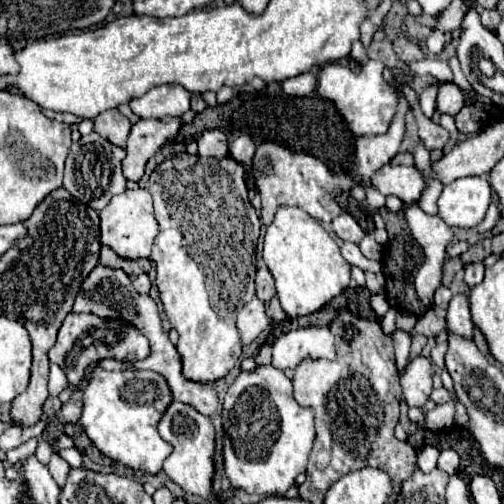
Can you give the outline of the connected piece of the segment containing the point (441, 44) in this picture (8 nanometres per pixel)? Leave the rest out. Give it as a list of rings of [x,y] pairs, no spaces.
[[[435,30],[427,40],[428,50],[435,54],[439,54],[444,49],[445,45],[445,34],[438,30]]]

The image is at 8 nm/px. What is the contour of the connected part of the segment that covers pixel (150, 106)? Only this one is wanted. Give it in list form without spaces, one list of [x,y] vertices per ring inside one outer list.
[[[164,84],[130,100],[130,110],[140,118],[182,116],[190,110],[190,92],[178,84]]]

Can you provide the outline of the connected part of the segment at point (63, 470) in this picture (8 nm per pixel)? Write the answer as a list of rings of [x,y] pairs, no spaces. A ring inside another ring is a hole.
[[[52,454],[50,462],[48,462],[48,470],[50,470],[52,478],[56,480],[56,484],[58,484],[58,486],[64,486],[64,482],[66,482],[66,474],[68,474],[68,470],[70,470],[68,462],[66,462],[62,456]]]

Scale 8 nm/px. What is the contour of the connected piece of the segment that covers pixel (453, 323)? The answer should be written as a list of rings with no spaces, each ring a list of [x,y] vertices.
[[[462,292],[454,294],[448,304],[448,330],[456,332],[460,336],[466,336],[466,338],[472,338],[472,334],[474,334],[468,298]]]

